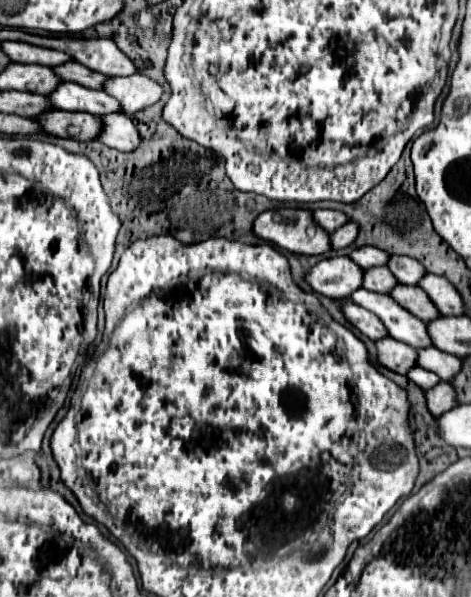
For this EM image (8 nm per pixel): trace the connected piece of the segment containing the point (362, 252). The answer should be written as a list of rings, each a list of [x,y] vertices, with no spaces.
[[[360,247],[350,257],[362,269],[370,269],[370,267],[378,267],[378,265],[388,265],[390,253],[388,251],[382,251],[378,247]]]

